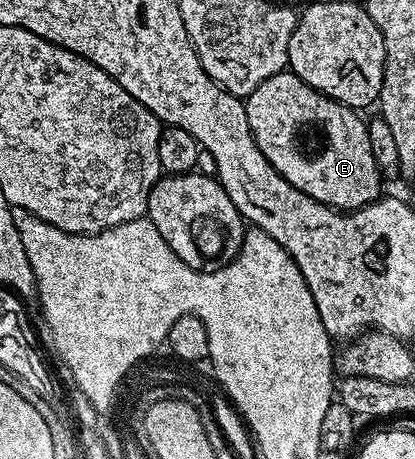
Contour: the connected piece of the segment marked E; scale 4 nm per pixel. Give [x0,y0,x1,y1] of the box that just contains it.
[244,71,383,211]

